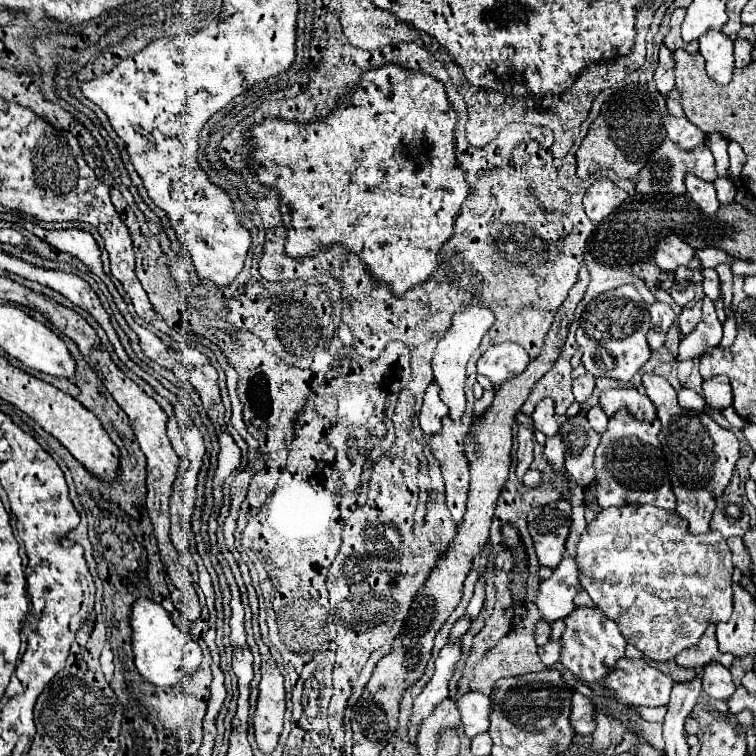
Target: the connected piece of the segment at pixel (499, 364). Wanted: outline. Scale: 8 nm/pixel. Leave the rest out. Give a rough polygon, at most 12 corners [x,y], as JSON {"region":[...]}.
{"region":[[520,345],[486,349],[476,367],[494,387],[520,375],[530,357]]}

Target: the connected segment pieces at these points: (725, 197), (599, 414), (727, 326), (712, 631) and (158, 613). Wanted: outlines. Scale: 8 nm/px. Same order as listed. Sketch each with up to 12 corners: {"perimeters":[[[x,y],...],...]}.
{"perimeters":[[[723,177],[715,180],[721,204],[734,201],[737,188]],[[596,405],[592,407],[586,417],[594,431],[602,435],[606,429],[608,417]],[[730,307],[724,321],[720,347],[732,345],[736,339],[736,319]],[[716,625],[694,647],[674,657],[678,665],[700,669],[710,661],[730,667],[734,655],[718,649]],[[150,599],[130,615],[138,673],[158,687],[192,677],[202,647]]]}

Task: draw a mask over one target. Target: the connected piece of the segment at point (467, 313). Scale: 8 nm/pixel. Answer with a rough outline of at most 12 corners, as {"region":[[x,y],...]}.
{"region":[[466,307],[438,341],[432,369],[450,417],[464,413],[466,363],[494,325]]}

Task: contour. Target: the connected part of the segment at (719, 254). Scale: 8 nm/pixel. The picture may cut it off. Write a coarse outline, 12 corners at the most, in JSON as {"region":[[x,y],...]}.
{"region":[[704,247],[694,251],[702,267],[716,267],[728,257],[724,251]]}

